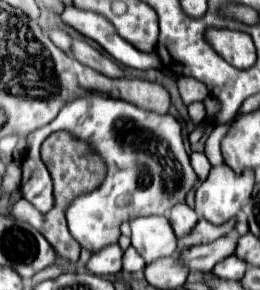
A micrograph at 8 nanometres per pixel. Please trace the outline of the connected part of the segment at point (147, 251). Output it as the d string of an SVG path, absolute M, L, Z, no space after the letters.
M165 216L135 218L129 224L131 224L131 246L143 256L147 264L161 256L175 254L177 238L169 228L169 220L165 220Z

